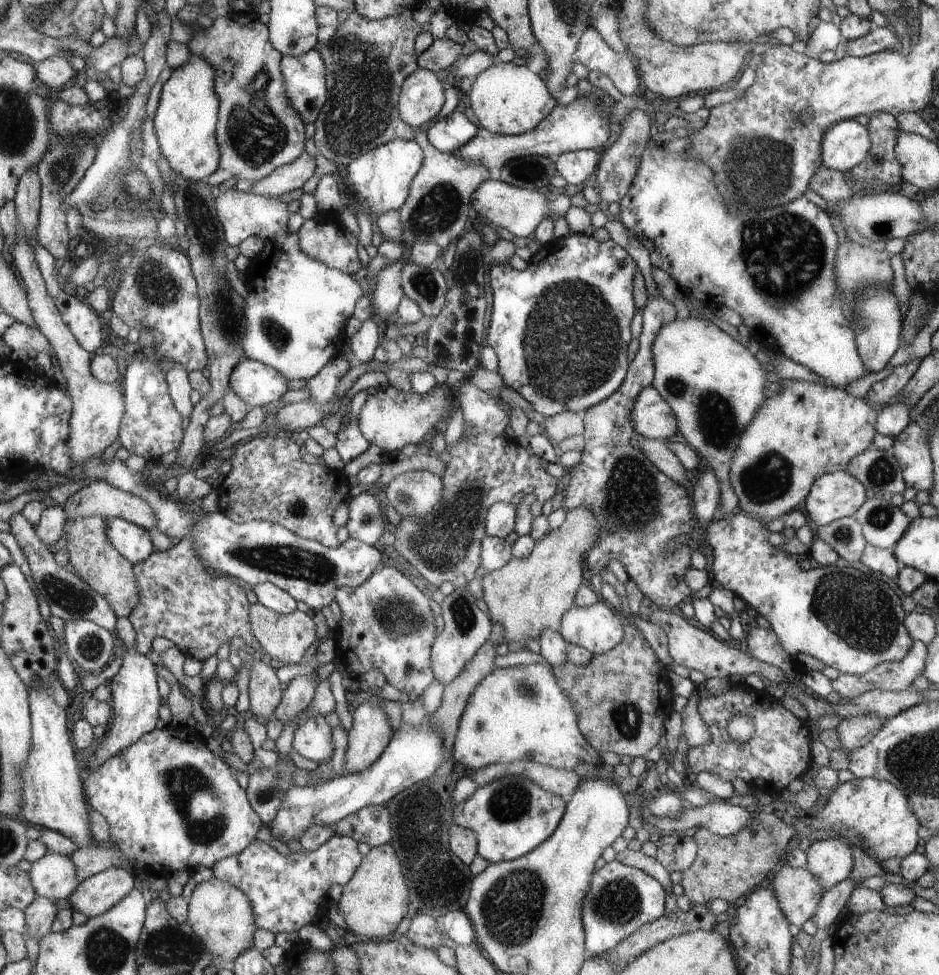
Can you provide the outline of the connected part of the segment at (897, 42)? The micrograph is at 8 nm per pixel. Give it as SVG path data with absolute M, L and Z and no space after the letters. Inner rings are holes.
M889 25L874 26L866 36L847 43L846 54L850 57L864 58L882 50L901 50L901 39Z

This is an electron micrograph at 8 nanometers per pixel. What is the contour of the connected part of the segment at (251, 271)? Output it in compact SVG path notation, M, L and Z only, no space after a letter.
M236 189L214 193L217 217L222 223L224 238L237 246L239 239L258 236L264 246L257 257L251 259L245 282L248 285L248 295L244 298L244 318L246 318L246 332L240 340L244 356L271 366L280 371L284 378L290 380L308 380L318 374L324 365L332 358L342 353L342 326L346 318L352 316L354 304L362 298L362 286L348 276L344 271L326 266L324 262L312 258L300 246L298 232L290 230L290 212L285 202L280 198L265 197L252 193L245 193Z

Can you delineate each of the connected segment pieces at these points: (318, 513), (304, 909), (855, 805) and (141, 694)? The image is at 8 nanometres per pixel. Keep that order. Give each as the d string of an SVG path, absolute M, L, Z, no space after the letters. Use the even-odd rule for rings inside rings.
M253 436L246 444L236 444L230 464L232 469L216 490L218 509L228 518L237 523L268 521L324 546L340 546L332 512L350 494L349 476L344 476L344 472L318 463L306 464L296 442L280 436Z
M335 835L314 852L303 849L286 856L256 839L243 853L216 862L212 874L214 878L238 886L251 899L259 927L276 935L298 931L324 918L331 903L328 890L336 884L346 885L361 865L360 860L362 854L358 852L356 839L348 836Z
M856 778L840 784L834 792L826 798L823 808L815 808L809 813L811 816L811 830L830 828L856 829L865 846L862 848L868 856L877 862L889 858L906 858L914 853L918 846L919 815L913 811L910 799L899 787L891 782L877 778Z
M124 648L123 650L122 665L118 673L108 680L112 695L110 704L112 719L106 727L107 732L104 734L104 739L94 752L94 758L86 772L98 770L100 766L104 766L104 762L108 762L109 758L114 758L116 754L122 754L124 750L128 750L128 746L138 742L144 734L151 733L158 724L158 710L162 706L162 698L158 694L156 666L152 664L148 656L140 654L137 649Z

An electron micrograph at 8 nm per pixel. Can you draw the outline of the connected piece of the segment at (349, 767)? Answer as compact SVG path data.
M365 690L362 704L352 712L353 726L348 732L345 774L356 774L374 764L387 749L393 735L390 720L382 706Z

